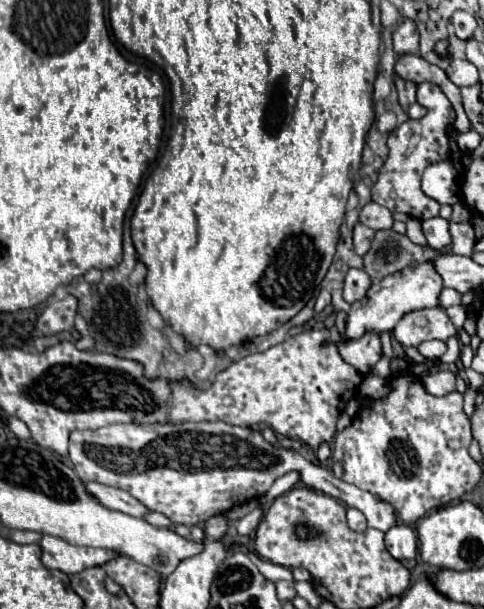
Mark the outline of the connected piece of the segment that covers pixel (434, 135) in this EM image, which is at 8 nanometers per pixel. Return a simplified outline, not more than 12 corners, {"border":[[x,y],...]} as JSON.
{"border":[[418,84],[428,114],[388,136],[372,200],[418,220],[440,204],[420,188],[448,160],[454,110],[440,86]]}

